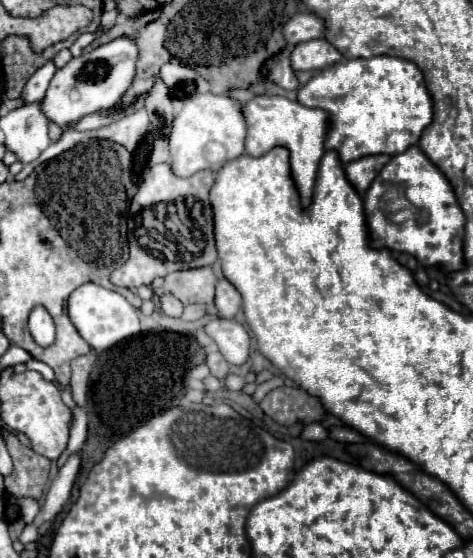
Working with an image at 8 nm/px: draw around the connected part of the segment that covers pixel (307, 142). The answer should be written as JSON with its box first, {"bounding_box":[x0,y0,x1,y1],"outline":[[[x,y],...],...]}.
{"bounding_box":[244,96,330,206],"outline":[[[256,96],[248,104],[244,104],[244,116],[248,124],[246,154],[260,158],[276,146],[288,148],[292,180],[296,182],[302,206],[308,206],[312,202],[318,164],[326,152],[324,142],[330,130],[330,114],[324,114],[324,110],[312,110],[312,108],[300,106],[300,102],[288,100],[284,96]]]}

